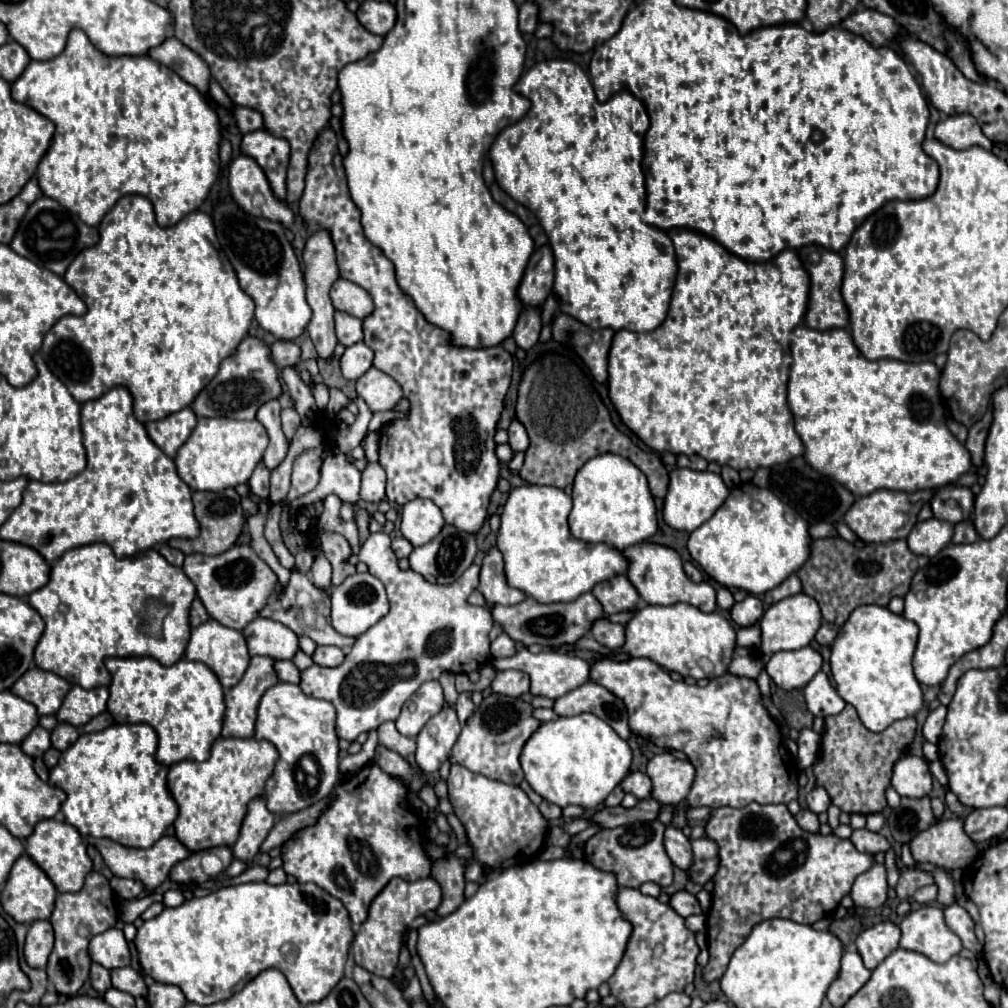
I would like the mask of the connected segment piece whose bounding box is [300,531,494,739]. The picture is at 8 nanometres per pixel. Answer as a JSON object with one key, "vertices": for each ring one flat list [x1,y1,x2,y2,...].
{"vertices":[[382,531,372,533,366,543,362,545,358,559,368,565,370,573,376,575,388,593,390,611,380,623,370,627,364,635,356,639,350,653,346,655,344,663,338,667,320,667,312,665,310,669,302,671,300,689,316,699,330,701,336,707,336,733,340,739,356,739,362,731,376,729,384,721,394,721,400,715,402,705,410,699,416,689,432,679,438,679,444,671,452,673,470,673,480,669,490,661,490,629,492,629,492,613,486,607,474,607,468,603,468,595,478,587,480,567,470,565,464,575,452,585,432,585,424,581,422,575,414,571,402,571,398,567,398,559,390,549,390,537]]}

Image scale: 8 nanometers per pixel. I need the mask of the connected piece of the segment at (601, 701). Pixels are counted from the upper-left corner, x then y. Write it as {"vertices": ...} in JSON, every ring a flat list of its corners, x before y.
{"vertices":[[586,681,578,689,562,695,556,699,554,711,564,717,580,715,580,713,594,713,602,721,606,721,622,739,630,739,628,727,628,711,616,695,594,681]]}

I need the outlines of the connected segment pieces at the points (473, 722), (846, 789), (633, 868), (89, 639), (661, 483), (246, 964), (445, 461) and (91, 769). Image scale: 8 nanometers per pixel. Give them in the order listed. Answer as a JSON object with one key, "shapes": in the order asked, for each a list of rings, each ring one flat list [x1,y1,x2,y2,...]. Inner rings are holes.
{"shapes":[[[486,693,482,703,462,725,462,731,450,753,450,763,462,765,488,779,496,779,508,785,520,785,524,779,520,767,520,751,524,743,530,739,530,735,536,733,536,729,540,727,540,721,532,713,532,703,526,703,520,697]],[[854,711,848,715,830,715,824,719,824,733,818,749,818,759,814,761,812,771,816,777,816,785,828,791,832,803,838,809,846,813,864,813,864,815,880,813,882,809,886,809,884,791,890,787,892,767,906,755,908,745,914,741,916,719,908,717,896,721,882,733,868,733,864,727,856,729,856,721,858,717,854,715],[856,735,860,735,862,739,862,745,858,749,854,749]],[[646,821,614,829,602,829,586,841,584,859,596,869,616,873,620,887,638,889,646,881,654,881,660,887,668,887,674,877,674,867,664,849,664,831,666,825,662,821]],[[92,543,84,547,74,547,66,551,54,565,50,573,50,583,34,591,28,597,28,603,44,619,44,633,36,645,34,661,40,669,52,671,66,681,80,685,84,689,110,685,110,673,104,667,106,657,132,657,132,655,152,655,158,663,166,667,180,661,190,639,190,607,196,597,194,583,186,577,180,567,170,565,158,551,146,551,134,557,116,559,112,549,104,543],[144,599,158,599,170,603,172,609,164,619,164,637,156,639,138,629,138,611,144,607]],[[572,353,542,355,524,369,518,385,516,419,526,427,530,447,520,477,532,485,554,485,564,489,574,481,574,475,588,459,606,453,608,443,608,451,628,457,648,477,652,495,662,499,668,491,668,471,660,461,660,455,642,449,616,429,608,407,592,385,590,373,576,369,586,369,586,365]],[[244,883,222,887,206,897,194,897,180,907,164,909,158,917,144,921,136,935,138,959,150,977,158,983,176,985,184,991,186,999,198,1005,212,1005,238,993,264,969,278,969,286,975,294,995,302,1005,322,1001,332,987,344,977,350,943,354,939,350,915,346,907,322,887,314,883]],[[328,127,320,133,314,143,314,149,308,159,308,175,306,189,300,199,300,215,308,223,308,233,316,233,318,229,328,229,338,255,338,271,342,279,348,279,360,287,364,287,374,299,374,313,364,319,364,343,376,353,374,367,394,377,404,397,410,401,410,417,404,421,392,421,390,427,384,427,384,437,380,443,380,465,386,471,386,499,392,505,404,505,416,497,432,499,448,525,456,529,476,535,484,521,488,519,490,495,496,489,500,463,494,455,494,431,502,413,502,403,512,379,512,355,504,347,490,349,466,349,452,347,448,333,430,325,422,313,414,307,412,299,400,291,394,267,386,259,386,255,372,245,362,231,360,211,350,199,348,183,344,175,342,155,338,151,338,137]],[[146,723,112,725,98,733,80,735,78,741,62,753,58,765,50,771,48,779,50,785,60,787,68,795,68,799,62,803,66,823,76,827,80,835,90,835,98,839,106,837,126,847,152,847,152,843,156,843,156,839,164,835,166,827,172,825,178,817,178,805,166,787,168,769,154,757,156,747,158,735]]]}

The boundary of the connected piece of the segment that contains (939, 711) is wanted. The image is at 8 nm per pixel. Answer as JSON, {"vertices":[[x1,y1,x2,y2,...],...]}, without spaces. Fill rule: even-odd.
{"vertices":[[940,705,940,707,936,707,928,715,928,719,926,719,924,727,922,727,922,733,924,733,924,739,926,741,930,741,930,743,936,743,938,741,940,731,942,731,942,725,944,725,944,719,946,719,946,711,948,711,946,705]]}

